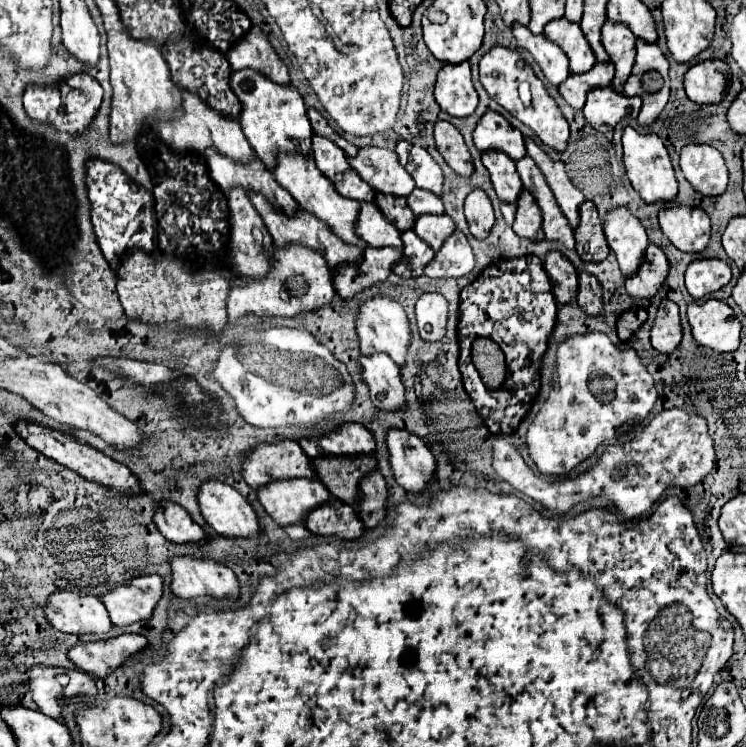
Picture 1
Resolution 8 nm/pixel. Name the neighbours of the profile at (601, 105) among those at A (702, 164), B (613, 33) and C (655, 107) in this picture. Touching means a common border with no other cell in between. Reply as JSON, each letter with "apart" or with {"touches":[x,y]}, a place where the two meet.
{"A":"apart","B":{"touches":[615,91]},"C":{"touches":[640,100]}}

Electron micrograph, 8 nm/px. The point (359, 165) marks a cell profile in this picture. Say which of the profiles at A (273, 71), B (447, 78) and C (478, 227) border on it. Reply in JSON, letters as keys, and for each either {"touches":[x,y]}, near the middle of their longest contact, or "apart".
{"A":"apart","B":"apart","C":"apart"}

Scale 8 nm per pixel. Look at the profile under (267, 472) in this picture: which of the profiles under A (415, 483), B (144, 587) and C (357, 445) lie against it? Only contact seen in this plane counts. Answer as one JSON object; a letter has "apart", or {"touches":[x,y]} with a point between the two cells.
{"A":"apart","B":"apart","C":{"touches":[304,451]}}

